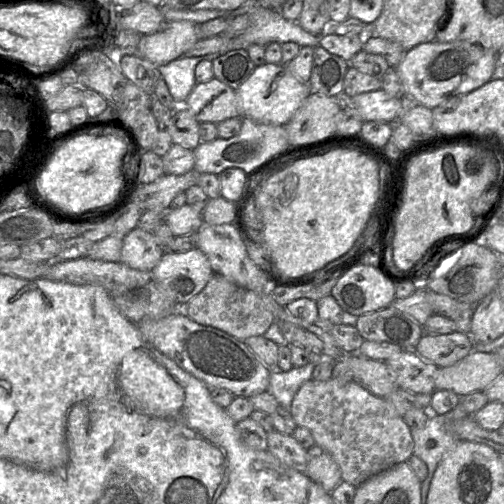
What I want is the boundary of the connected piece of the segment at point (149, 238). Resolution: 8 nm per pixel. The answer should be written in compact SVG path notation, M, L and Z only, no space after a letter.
M137 226L123 238L120 261L137 270L152 271L164 254L154 235Z

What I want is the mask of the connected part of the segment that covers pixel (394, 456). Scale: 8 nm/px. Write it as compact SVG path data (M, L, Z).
M334 379L305 382L295 394L290 413L297 424L309 429L315 444L331 454L341 469L342 480L358 487L373 476L399 464L407 462L414 451L411 429L394 406L386 398L372 394L359 383L338 383Z

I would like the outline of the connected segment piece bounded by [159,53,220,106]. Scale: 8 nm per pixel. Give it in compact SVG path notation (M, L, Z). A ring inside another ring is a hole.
M212 53L196 57L182 56L159 66L161 77L165 80L176 106L181 106L185 103L196 85L196 65L202 60L213 61L219 55L219 53Z

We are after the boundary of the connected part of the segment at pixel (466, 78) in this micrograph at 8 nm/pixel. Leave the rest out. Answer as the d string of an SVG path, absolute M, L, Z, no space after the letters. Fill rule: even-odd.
M468 41L419 44L408 50L394 69L404 87L404 96L412 102L433 109L450 96L464 95L492 79L499 52Z

